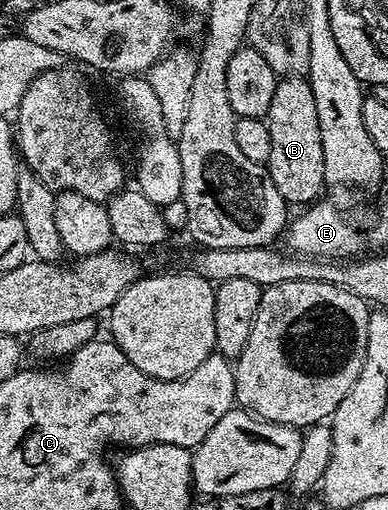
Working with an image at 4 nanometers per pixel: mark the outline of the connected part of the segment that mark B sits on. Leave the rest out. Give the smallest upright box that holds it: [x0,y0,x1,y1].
[267,76,326,204]

